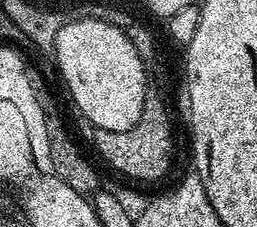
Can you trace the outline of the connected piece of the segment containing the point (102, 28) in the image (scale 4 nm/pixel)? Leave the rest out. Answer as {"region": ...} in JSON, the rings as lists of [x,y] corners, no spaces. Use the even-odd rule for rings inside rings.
{"region":[[[72,18],[58,32],[54,58],[60,67],[60,76],[64,79],[77,110],[92,123],[93,129],[124,131],[133,128],[138,118],[142,118],[144,99],[150,89],[142,59],[138,56],[134,43],[130,42],[128,32],[120,28],[122,27],[106,20]]]}

